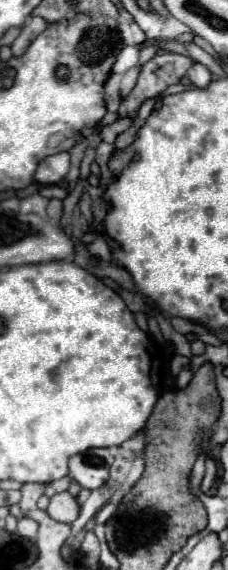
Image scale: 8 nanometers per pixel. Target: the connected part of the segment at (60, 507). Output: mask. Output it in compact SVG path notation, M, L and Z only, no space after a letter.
M59 493L51 497L49 503L49 517L59 521L59 523L73 523L79 515L79 505L77 499L71 497L69 493Z

